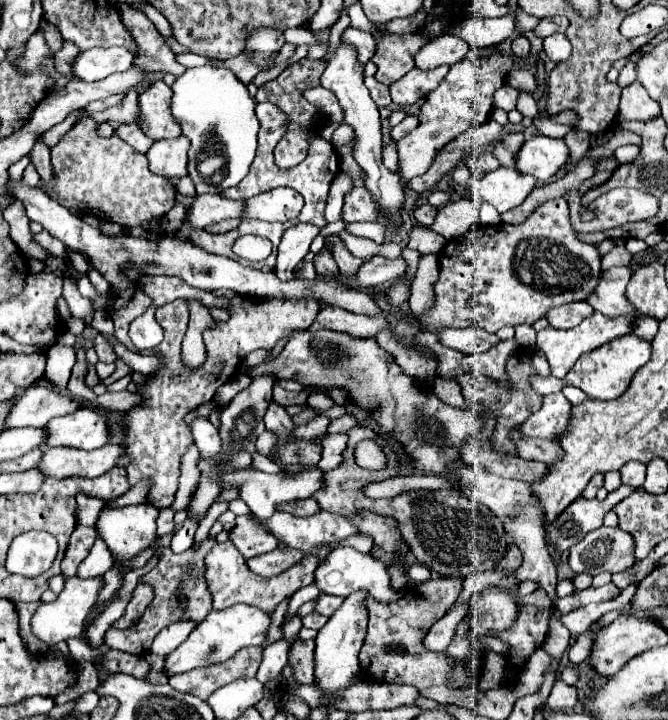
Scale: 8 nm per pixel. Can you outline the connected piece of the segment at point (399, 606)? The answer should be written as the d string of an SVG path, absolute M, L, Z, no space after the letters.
M430 579L426 583L422 583L420 587L408 591L408 595L402 601L390 603L390 605L382 605L368 597L364 601L368 608L369 621L365 643L360 650L360 668L366 675L372 675L372 681L384 681L384 683L406 683L406 685L414 685L420 691L434 687L434 685L452 685L452 677L450 671L454 667L454 663L450 661L450 657L446 653L434 653L434 651L426 651L422 639L428 633L428 629L442 619L442 615L452 607L452 603L458 599L462 591L462 579Z

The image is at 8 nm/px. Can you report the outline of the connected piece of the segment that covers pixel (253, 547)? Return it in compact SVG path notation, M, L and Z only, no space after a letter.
M236 517L236 527L230 531L230 541L244 555L244 559L258 557L278 547L278 539L268 535L268 531L260 527L260 521L252 517Z

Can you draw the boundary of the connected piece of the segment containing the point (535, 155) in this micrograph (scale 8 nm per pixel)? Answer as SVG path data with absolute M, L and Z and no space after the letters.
M536 135L528 139L516 159L516 169L520 173L534 175L538 181L548 181L554 177L562 165L570 159L570 149L564 139L552 139Z

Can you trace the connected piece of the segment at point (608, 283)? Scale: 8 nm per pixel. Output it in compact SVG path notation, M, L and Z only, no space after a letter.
M625 266L604 271L596 291L588 297L588 303L606 317L628 317L634 323L638 317L636 309L632 309L624 295L631 274L632 270Z

